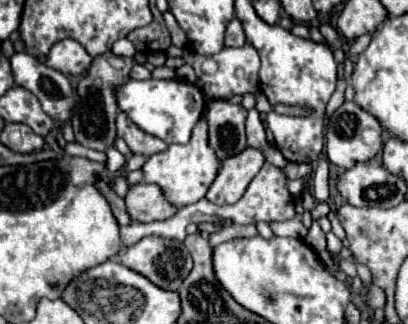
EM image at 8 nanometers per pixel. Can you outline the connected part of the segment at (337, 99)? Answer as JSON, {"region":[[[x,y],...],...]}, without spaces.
{"region":[[[343,78],[338,79],[336,85],[336,91],[332,94],[327,107],[326,107],[326,116],[330,117],[345,101],[344,92],[346,89],[346,81]]]}

